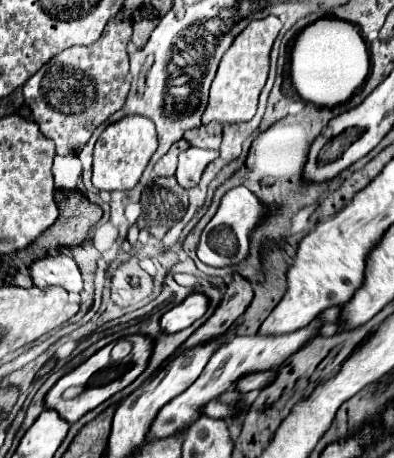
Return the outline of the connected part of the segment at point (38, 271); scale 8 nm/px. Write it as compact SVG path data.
M65 253L35 259L29 271L33 285L39 289L49 289L55 285L63 287L67 293L81 293L83 289L81 271L73 257L67 257Z

